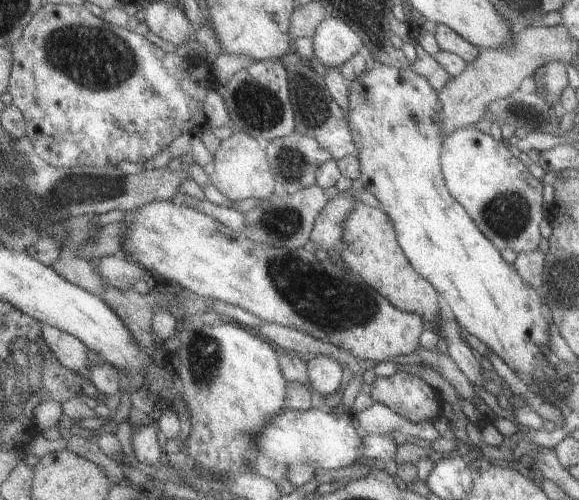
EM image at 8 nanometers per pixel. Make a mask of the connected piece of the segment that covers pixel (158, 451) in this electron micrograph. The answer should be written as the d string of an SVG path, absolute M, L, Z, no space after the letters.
M154 424L138 426L133 430L133 449L141 463L157 465L166 452L163 446L164 438L159 427Z

